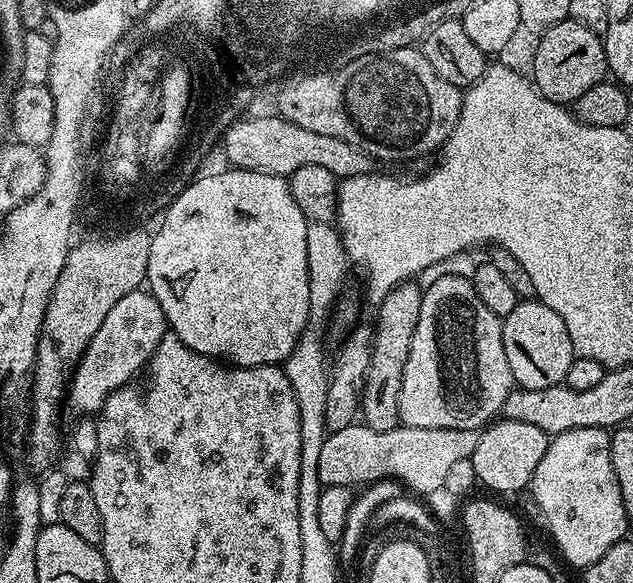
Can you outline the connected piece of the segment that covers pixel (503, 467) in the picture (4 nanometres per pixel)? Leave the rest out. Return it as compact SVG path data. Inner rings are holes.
M502 417L486 425L480 436L472 457L478 483L501 494L513 494L524 486L526 489L532 483L535 468L539 468L539 460L543 460L543 452L547 452L550 435L545 434L543 428L535 428L535 424Z

